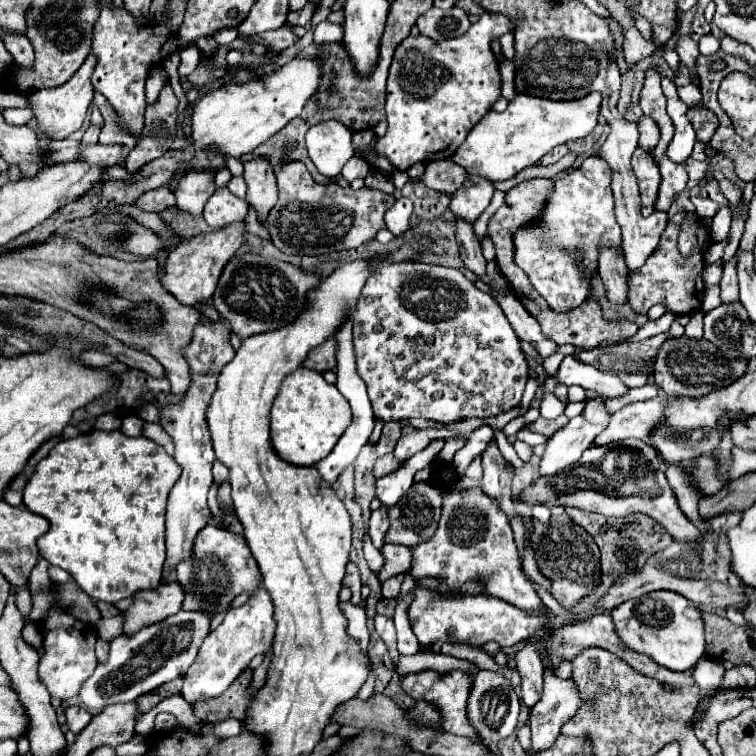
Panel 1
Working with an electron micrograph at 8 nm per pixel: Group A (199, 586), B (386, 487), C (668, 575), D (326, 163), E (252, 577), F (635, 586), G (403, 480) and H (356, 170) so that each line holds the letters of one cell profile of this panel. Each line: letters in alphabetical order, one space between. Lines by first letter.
A E
B G
C F
D
H

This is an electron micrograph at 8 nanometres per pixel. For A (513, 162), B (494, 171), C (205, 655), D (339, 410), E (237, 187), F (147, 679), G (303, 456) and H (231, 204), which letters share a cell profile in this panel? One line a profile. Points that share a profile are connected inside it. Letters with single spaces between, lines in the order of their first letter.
A B
C
D G
E
F
H

